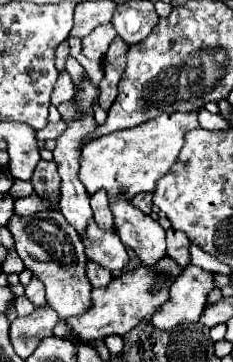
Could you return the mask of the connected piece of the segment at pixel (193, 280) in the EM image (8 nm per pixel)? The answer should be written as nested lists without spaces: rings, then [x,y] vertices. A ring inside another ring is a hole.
[[[195,265],[185,267],[185,271],[171,285],[169,301],[161,307],[159,313],[155,313],[151,323],[161,331],[177,327],[185,321],[197,323],[211,289],[215,289],[213,273],[203,271]]]

